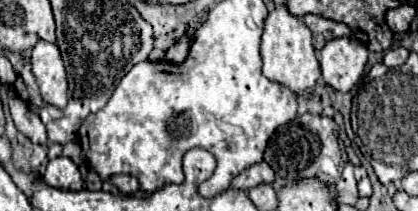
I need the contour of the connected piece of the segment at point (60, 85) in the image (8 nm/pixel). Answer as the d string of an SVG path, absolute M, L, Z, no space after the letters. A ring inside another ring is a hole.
M36 42L30 52L32 74L38 82L44 102L64 108L68 102L68 80L58 46L50 42Z

